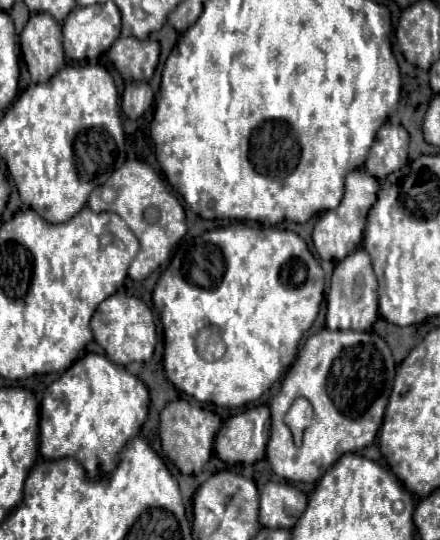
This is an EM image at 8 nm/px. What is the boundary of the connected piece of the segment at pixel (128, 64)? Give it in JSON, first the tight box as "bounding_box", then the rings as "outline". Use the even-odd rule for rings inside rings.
{"bounding_box":[107,36,159,82],"outline":[[[133,36],[119,38],[109,48],[107,56],[127,82],[129,80],[149,82],[159,62],[159,42],[153,40],[141,42]]]}

